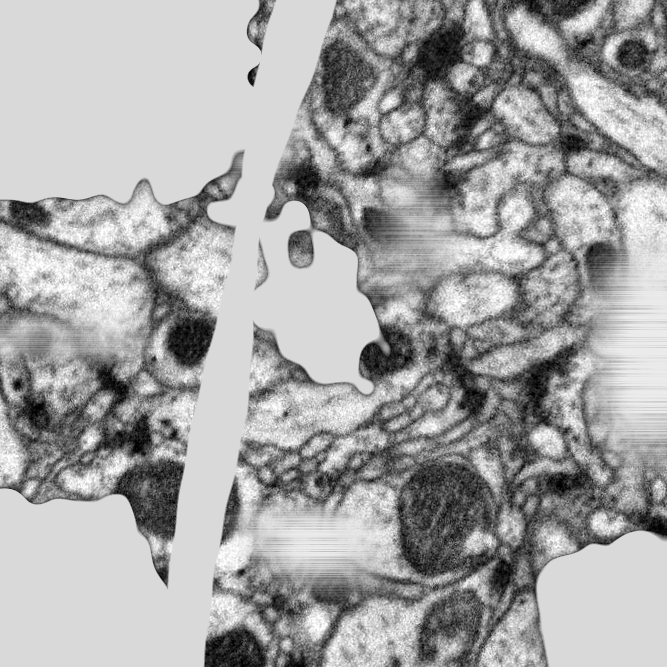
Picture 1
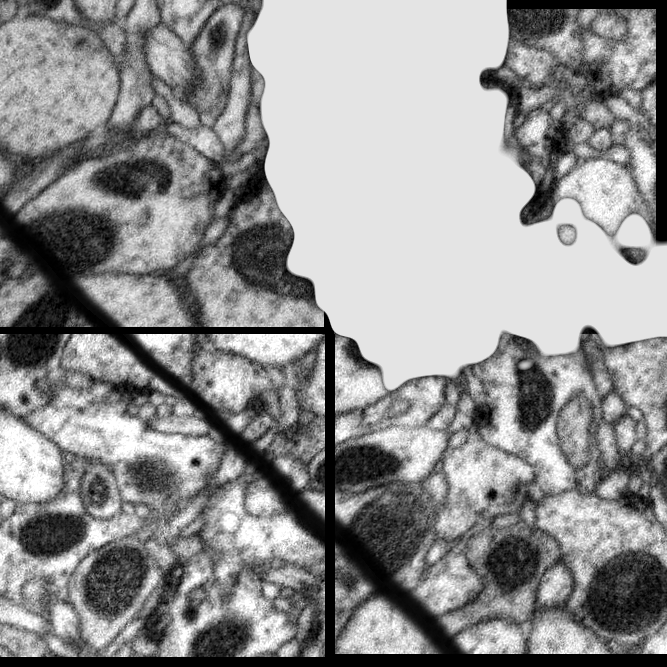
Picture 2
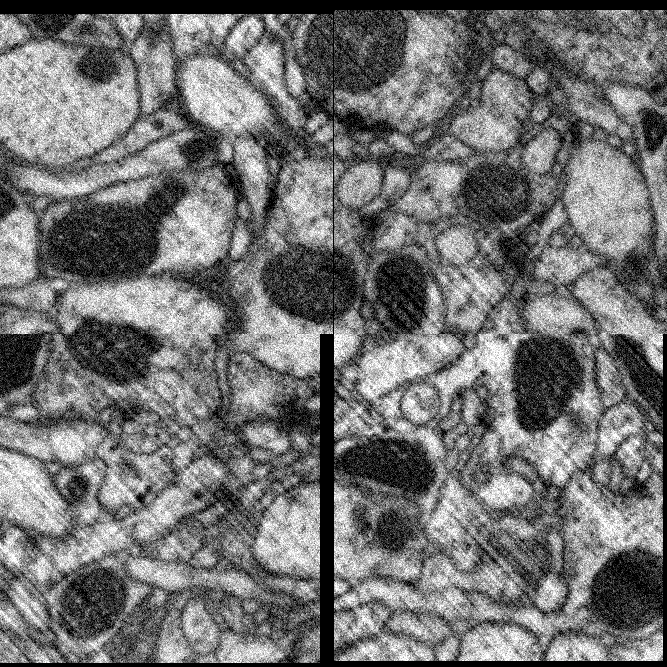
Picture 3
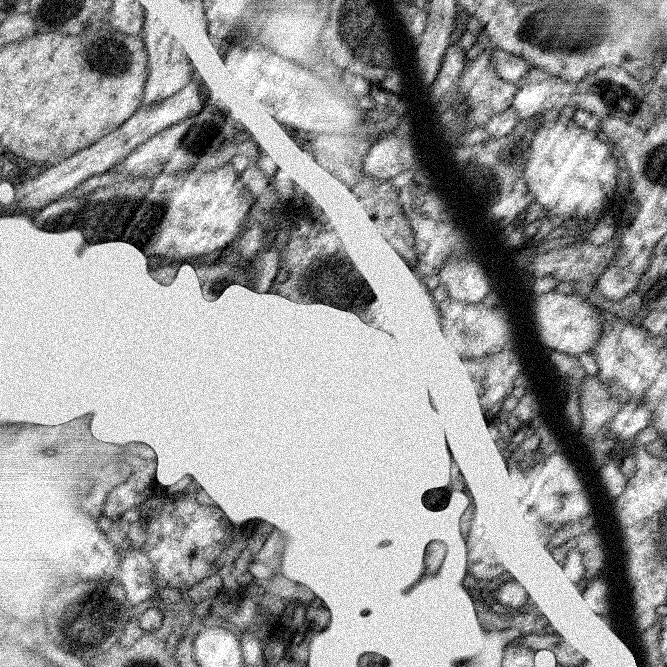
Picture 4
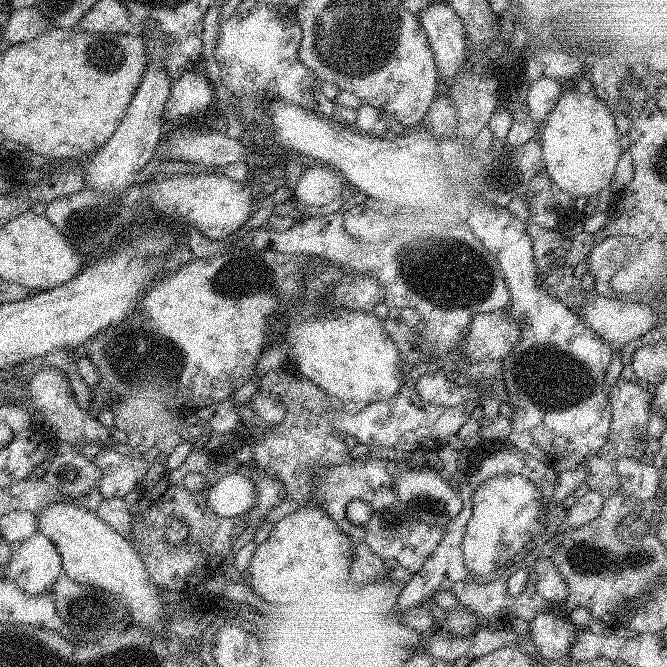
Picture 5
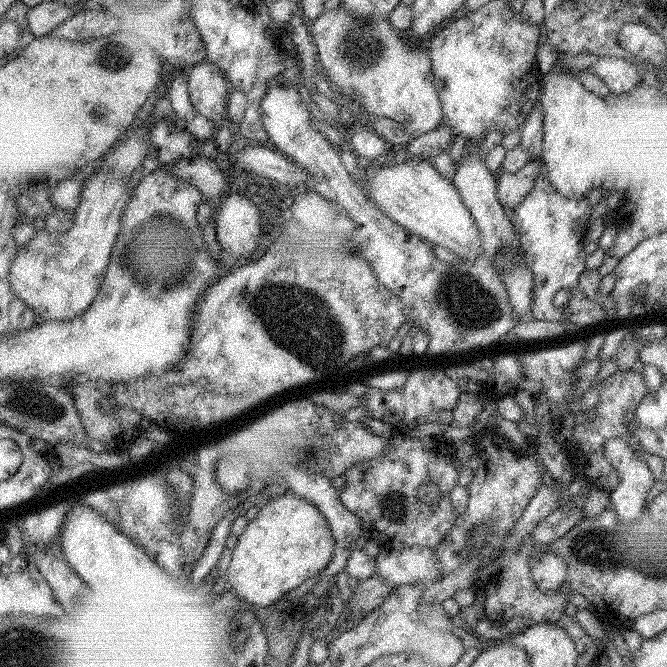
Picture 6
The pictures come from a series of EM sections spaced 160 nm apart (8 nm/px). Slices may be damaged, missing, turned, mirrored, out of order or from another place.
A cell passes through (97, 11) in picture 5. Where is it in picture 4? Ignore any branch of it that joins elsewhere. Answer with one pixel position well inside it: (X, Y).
(128, 11)

